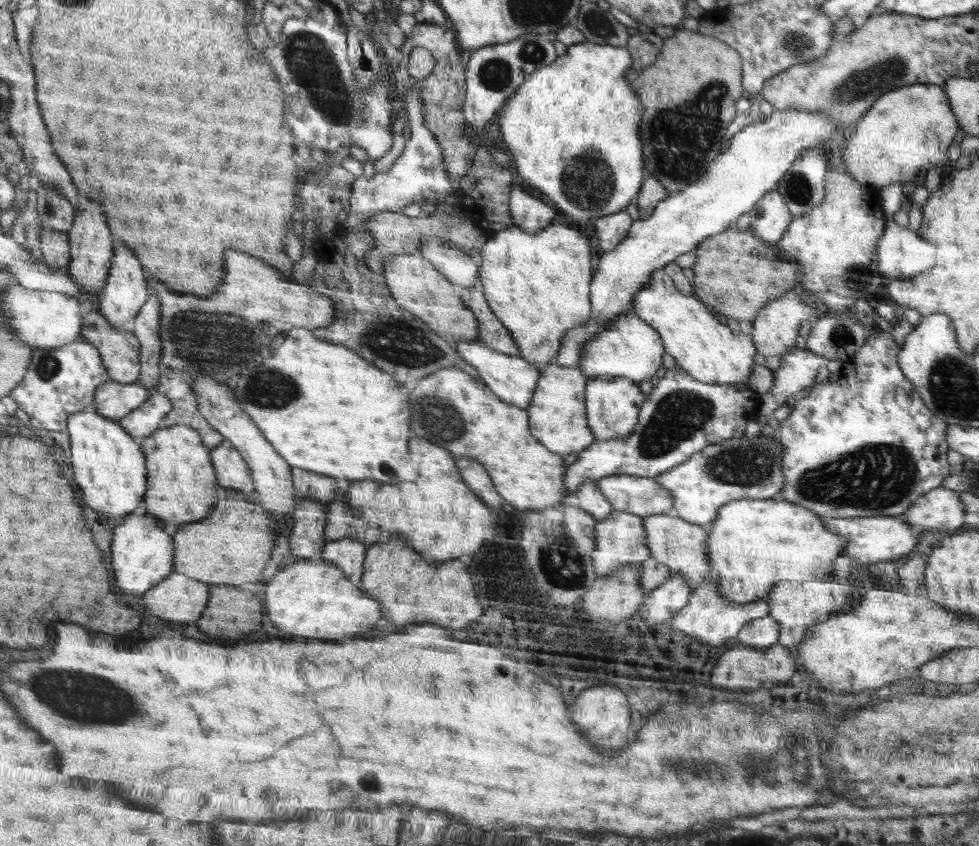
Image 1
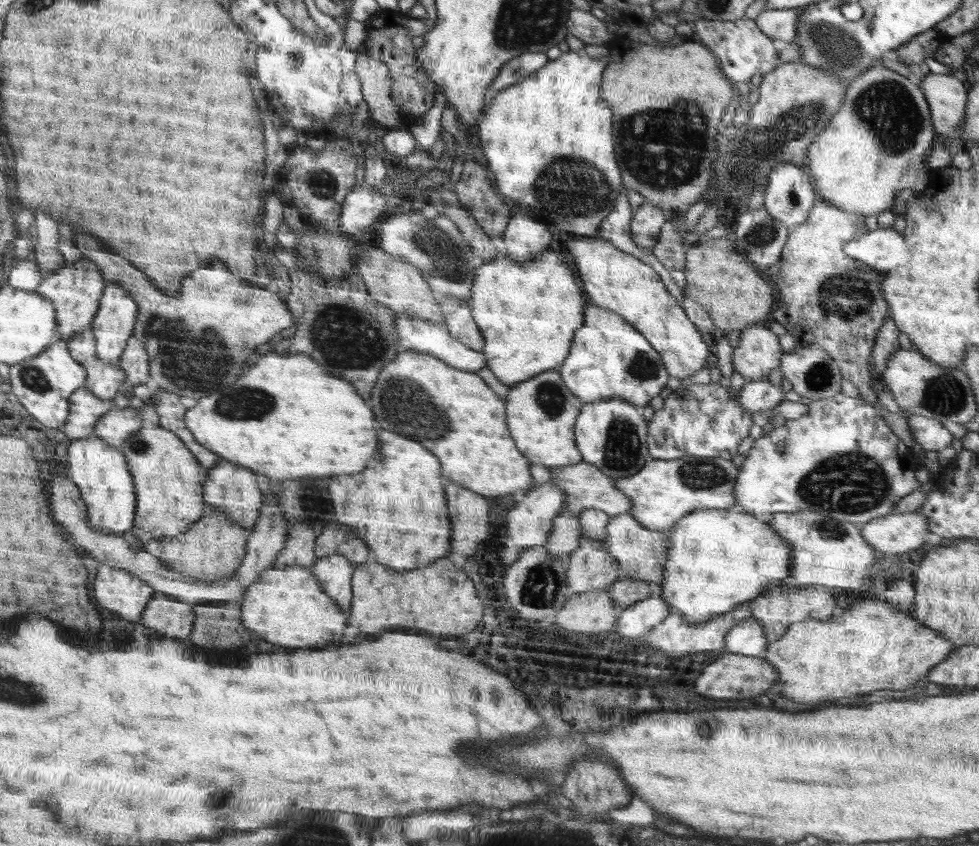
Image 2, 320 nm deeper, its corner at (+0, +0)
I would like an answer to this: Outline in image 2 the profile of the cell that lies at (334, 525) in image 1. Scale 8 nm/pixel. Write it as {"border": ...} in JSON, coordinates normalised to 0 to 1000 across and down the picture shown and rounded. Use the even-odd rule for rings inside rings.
{"border":[[[343,617],[326,624],[323,638],[324,660],[347,655],[352,656],[364,668],[376,664],[376,648],[372,645],[372,641],[368,641],[368,636],[364,636],[358,629],[356,624],[347,622]]]}

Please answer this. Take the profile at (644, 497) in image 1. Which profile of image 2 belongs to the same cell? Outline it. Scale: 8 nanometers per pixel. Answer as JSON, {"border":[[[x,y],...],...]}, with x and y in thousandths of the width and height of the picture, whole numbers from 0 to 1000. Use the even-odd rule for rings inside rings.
{"border":[[[592,545],[589,550],[561,552],[561,554],[563,569],[569,570],[569,574],[573,574],[573,578],[580,585],[576,600],[582,603],[584,608],[591,609],[596,603],[605,600],[629,610],[641,606],[646,600],[646,590],[629,574],[629,567],[619,561],[611,551]]]}

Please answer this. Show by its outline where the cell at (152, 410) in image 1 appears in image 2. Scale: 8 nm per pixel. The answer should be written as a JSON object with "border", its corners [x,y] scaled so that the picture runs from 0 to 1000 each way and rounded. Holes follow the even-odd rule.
{"border":[[[135,481],[110,486],[96,502],[93,517],[103,518],[112,527],[123,527],[148,501],[144,489],[140,489]]]}

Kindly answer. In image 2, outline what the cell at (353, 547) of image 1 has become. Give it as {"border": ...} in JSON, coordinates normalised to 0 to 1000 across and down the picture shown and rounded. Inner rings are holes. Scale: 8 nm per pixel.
{"border":[[[341,655],[324,661],[323,667],[318,669],[318,674],[334,702],[341,704],[341,713],[345,712],[349,721],[358,719],[360,712],[358,683],[363,674],[352,656]]]}

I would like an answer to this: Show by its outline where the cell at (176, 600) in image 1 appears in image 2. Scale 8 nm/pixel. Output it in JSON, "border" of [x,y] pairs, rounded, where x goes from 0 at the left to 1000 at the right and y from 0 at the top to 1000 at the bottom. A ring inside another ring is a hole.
{"border":[[[161,702],[157,712],[149,715],[149,723],[145,726],[145,735],[149,742],[161,745],[174,754],[190,754],[200,734],[196,726],[196,716],[182,709],[176,703]]]}

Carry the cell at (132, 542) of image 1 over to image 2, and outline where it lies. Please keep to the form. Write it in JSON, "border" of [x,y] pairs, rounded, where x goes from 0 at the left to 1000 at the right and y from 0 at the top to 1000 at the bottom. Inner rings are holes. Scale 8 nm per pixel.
{"border":[[[102,667],[96,686],[96,704],[104,720],[116,721],[125,730],[139,735],[159,702],[151,688],[133,675]]]}

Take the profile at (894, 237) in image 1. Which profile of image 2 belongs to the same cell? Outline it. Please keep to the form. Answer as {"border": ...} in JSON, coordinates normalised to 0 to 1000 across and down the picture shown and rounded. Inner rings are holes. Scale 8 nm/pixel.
{"border":[[[897,268],[891,273],[886,272],[880,279],[868,285],[862,296],[864,301],[868,300],[868,304],[885,310],[895,320],[909,320],[930,307],[923,286],[922,277],[911,268]]]}

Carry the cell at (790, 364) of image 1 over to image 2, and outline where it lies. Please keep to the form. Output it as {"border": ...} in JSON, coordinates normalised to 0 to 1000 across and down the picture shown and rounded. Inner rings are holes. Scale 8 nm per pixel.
{"border":[[[782,449],[762,452],[758,457],[757,480],[766,486],[785,486],[807,468],[803,457],[793,457]]]}

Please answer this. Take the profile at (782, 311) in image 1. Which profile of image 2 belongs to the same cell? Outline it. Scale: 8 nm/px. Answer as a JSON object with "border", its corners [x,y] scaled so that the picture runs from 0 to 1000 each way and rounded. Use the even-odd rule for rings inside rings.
{"border":[[[773,382],[757,391],[754,409],[750,410],[748,435],[762,452],[782,449],[787,437],[797,435],[798,421],[796,397],[787,391],[783,382]]]}

